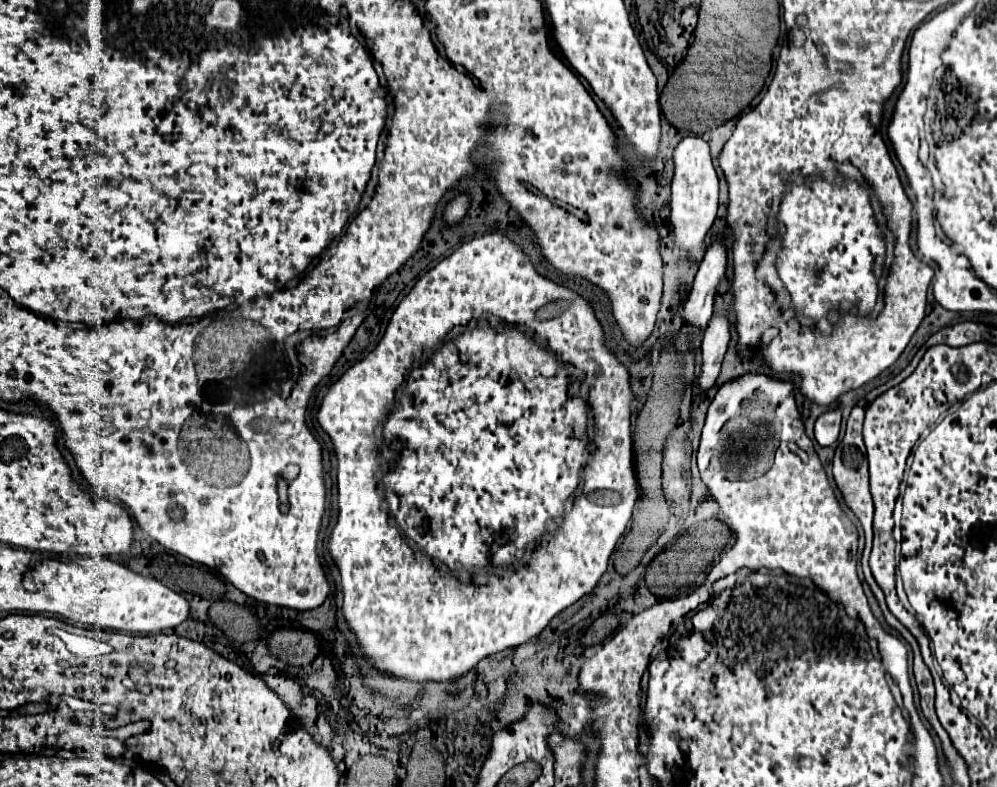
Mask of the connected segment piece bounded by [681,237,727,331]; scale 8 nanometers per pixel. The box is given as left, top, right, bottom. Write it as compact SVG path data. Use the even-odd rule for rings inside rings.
M719 237L713 239L711 247L705 253L705 259L699 265L699 271L695 275L693 287L689 291L687 301L683 303L683 321L699 331L705 331L709 325L709 319L713 315L713 293L719 285L721 277L725 275L727 267L727 255L725 247L721 245Z

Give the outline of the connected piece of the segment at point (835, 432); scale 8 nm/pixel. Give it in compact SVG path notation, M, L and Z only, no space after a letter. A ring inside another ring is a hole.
M827 411L815 423L815 439L821 447L829 447L837 441L841 431L841 411Z

